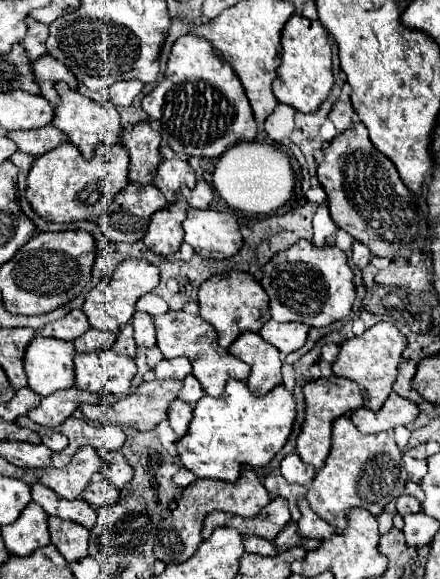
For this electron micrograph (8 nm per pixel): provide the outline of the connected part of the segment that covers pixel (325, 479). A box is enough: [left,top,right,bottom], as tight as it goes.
[307,416,407,530]

